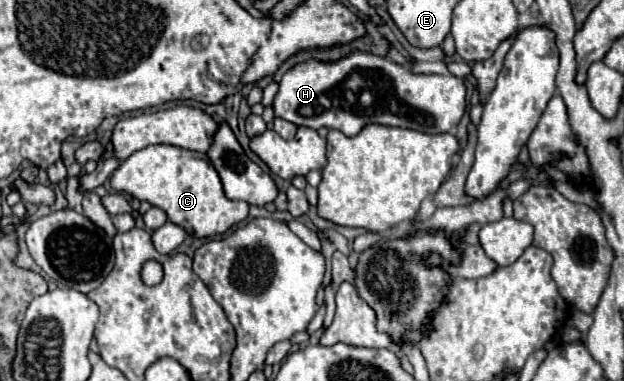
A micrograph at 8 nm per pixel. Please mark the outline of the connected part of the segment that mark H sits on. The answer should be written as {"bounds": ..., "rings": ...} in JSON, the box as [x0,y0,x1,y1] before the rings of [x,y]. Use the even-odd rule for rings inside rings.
{"bounds":[274,51,466,137],"rings":[[[350,51],[338,61],[308,59],[280,79],[274,113],[298,127],[328,127],[354,137],[368,123],[404,127],[422,133],[448,133],[466,111],[466,87],[460,77],[414,73],[386,57]]]}

